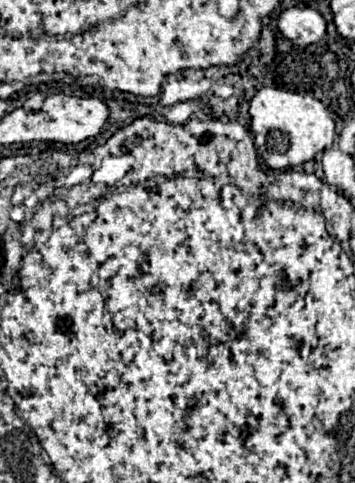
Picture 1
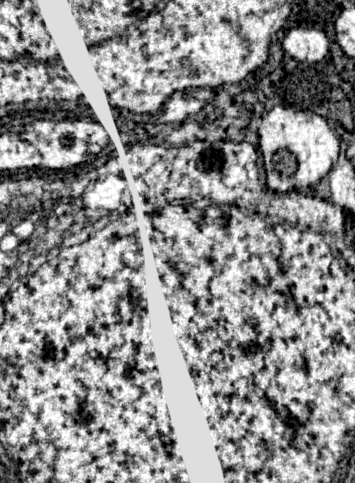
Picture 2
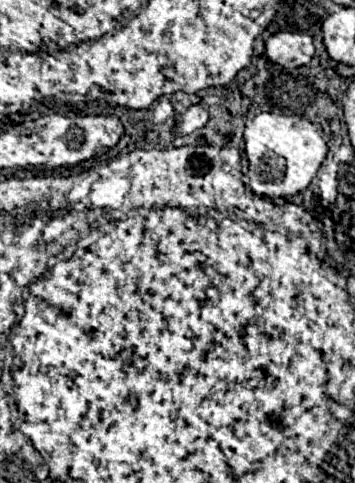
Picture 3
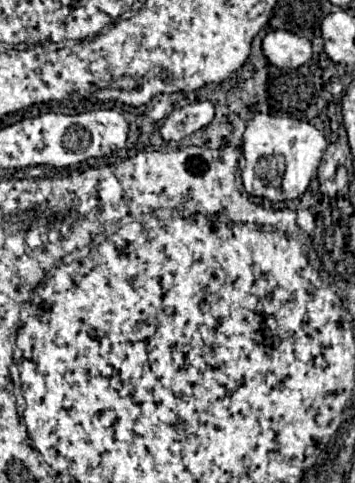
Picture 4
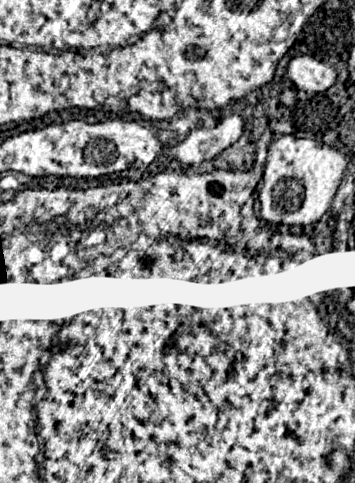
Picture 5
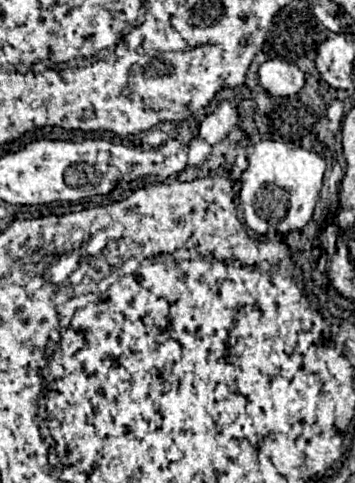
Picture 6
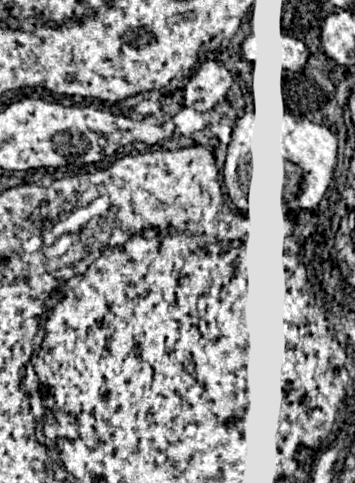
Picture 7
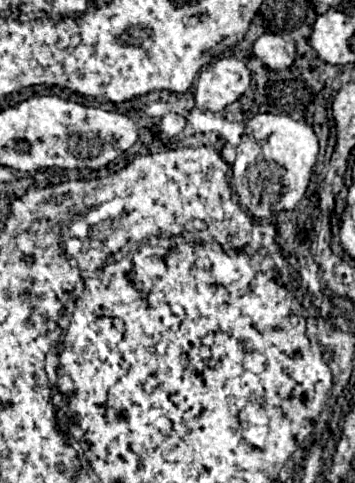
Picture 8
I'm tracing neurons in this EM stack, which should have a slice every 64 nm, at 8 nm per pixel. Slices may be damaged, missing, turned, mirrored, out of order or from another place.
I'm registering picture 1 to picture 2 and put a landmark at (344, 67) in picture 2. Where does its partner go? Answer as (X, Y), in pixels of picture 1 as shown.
(337, 48)

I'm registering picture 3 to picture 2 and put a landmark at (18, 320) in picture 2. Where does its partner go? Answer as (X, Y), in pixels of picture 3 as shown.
(31, 316)

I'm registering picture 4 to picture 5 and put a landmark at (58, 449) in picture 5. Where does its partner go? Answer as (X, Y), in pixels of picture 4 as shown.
(48, 410)

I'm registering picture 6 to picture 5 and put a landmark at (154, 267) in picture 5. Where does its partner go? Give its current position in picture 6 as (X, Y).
(145, 283)

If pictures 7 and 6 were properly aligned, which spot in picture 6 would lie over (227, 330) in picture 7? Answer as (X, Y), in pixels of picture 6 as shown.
(258, 359)

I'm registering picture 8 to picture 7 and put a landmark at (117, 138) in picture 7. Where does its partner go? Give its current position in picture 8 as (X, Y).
(128, 139)

